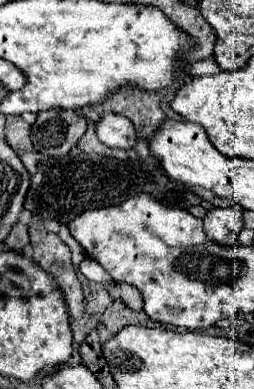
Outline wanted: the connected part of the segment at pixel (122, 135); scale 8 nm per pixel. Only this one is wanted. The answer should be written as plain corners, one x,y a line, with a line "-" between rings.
103,114
97,124
95,124
95,132
97,132
97,138
111,146
111,148
123,148
123,150
129,150
135,146
135,128
131,124
129,118
121,116
121,114

